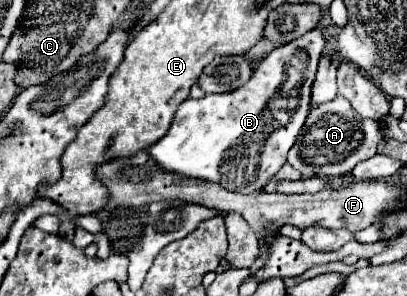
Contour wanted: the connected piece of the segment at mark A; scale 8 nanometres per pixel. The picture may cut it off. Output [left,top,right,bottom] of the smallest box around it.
[288,95,382,177]

